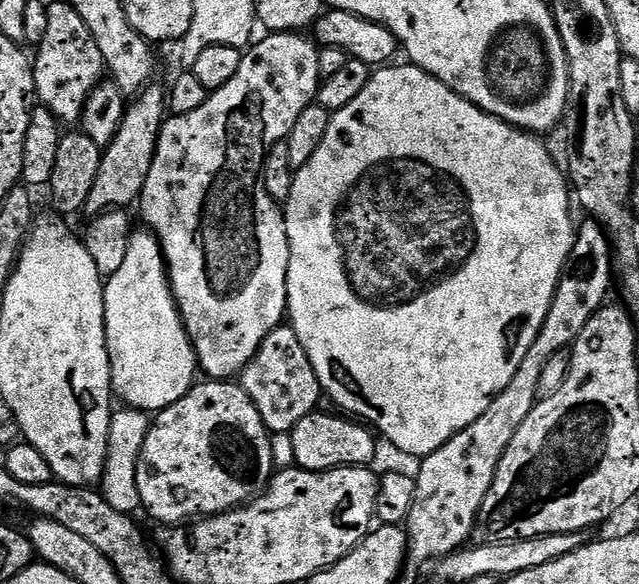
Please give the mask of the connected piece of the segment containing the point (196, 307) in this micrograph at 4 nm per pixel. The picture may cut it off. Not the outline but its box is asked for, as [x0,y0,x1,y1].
[139,31,321,381]

